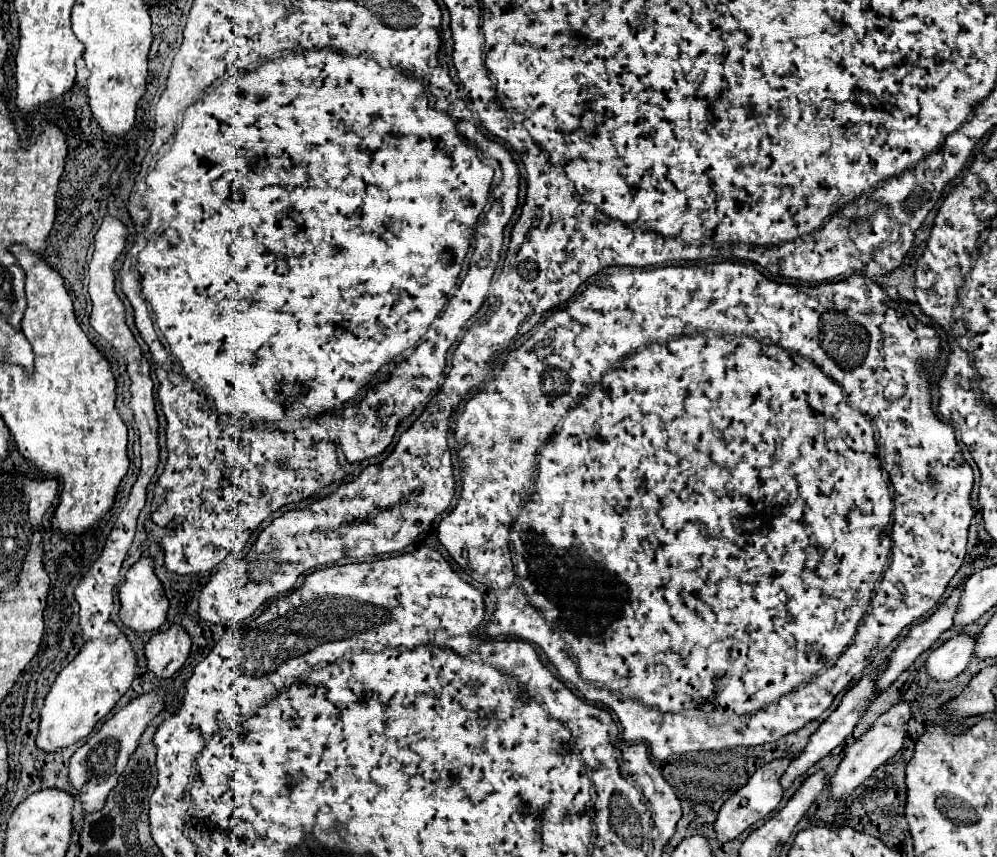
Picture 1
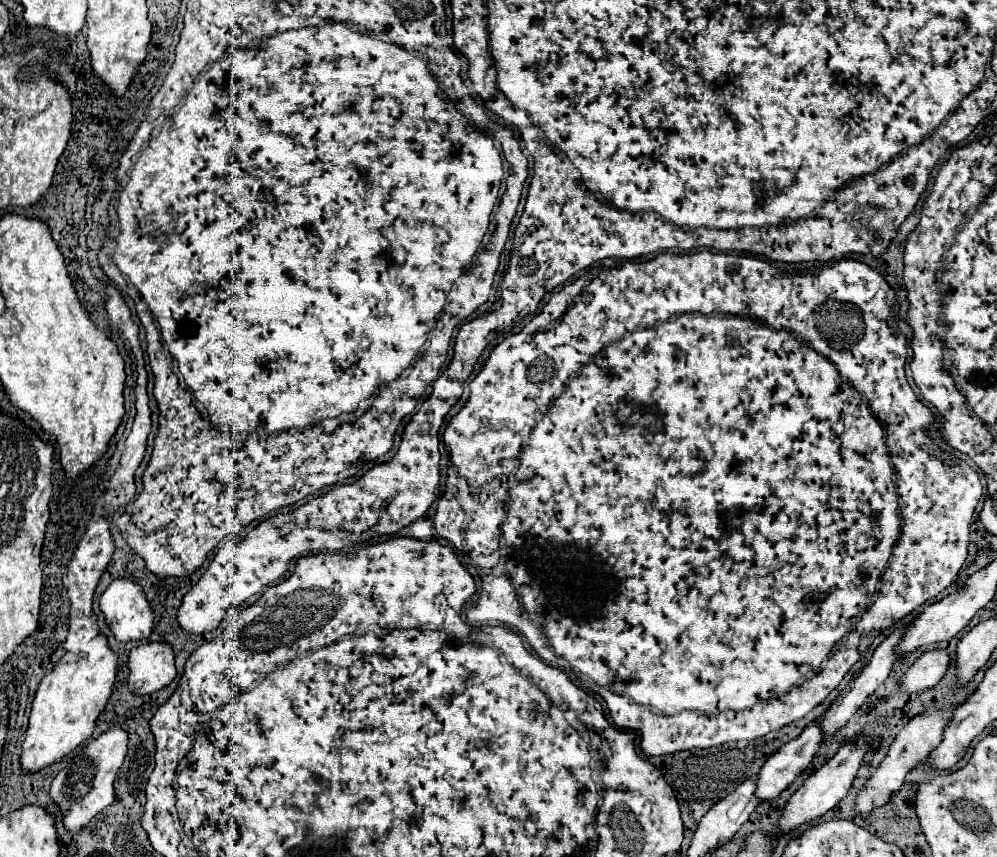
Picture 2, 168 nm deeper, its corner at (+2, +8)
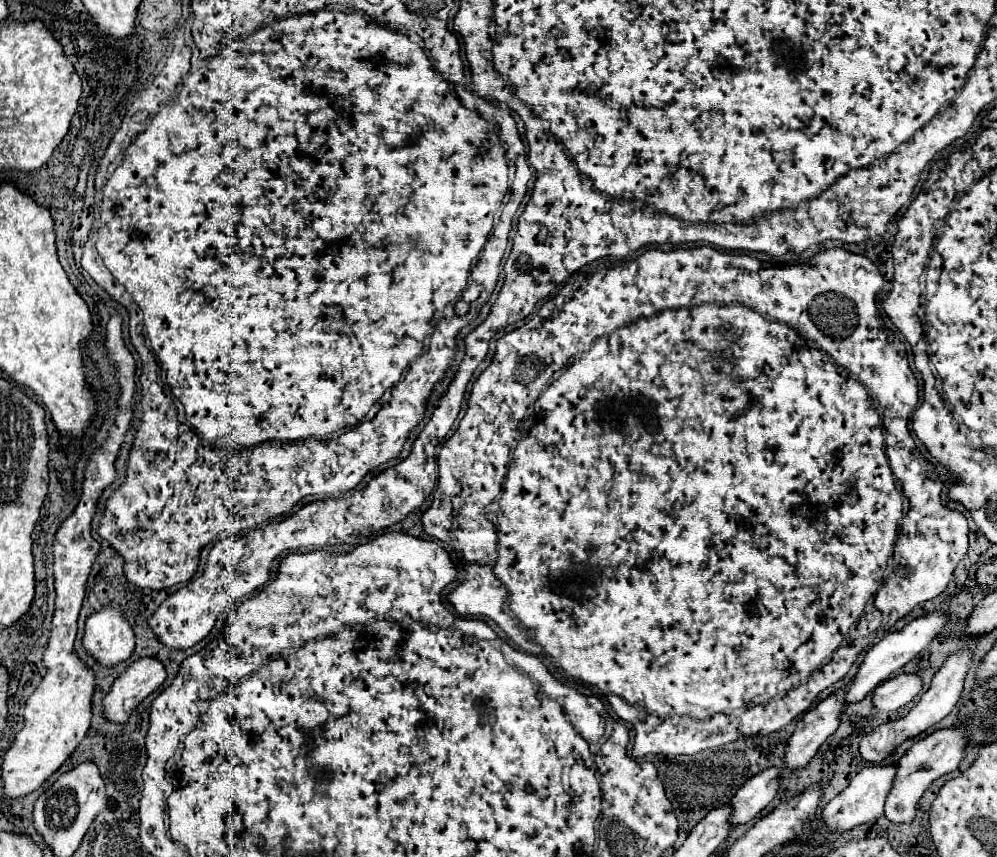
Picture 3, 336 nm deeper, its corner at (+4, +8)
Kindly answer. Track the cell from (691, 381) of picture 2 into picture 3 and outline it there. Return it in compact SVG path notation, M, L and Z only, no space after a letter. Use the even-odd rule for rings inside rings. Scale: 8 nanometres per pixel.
M699 246L699 247L694 247L694 248L680 248L680 247L677 247L677 250L657 250L657 248L651 248L651 250L647 250L647 252L645 252L645 254L643 254L643 256L639 256L639 258L637 258L637 260L627 260L627 262L623 262L623 264L621 264L621 266L615 266L615 260L609 260L609 262L607 262L607 264L603 264L603 262L601 262L601 260L595 260L595 262L591 262L591 264L587 264L587 266L583 266L583 268L581 268L581 270L577 270L577 272L575 272L575 276L571 276L571 278L569 278L569 282L567 282L567 284L565 284L565 286L563 286L563 288L561 288L561 292L559 292L559 294L557 294L557 296L555 296L555 298L551 298L551 300L547 300L547 302L545 302L545 304L543 304L543 306L541 306L541 308L539 308L539 312L537 312L537 314L535 314L535 316L533 316L533 318L531 318L531 320L529 320L529 322L527 322L527 324L525 324L525 326L521 326L521 328L517 328L517 330L513 330L513 332L509 332L509 334L505 334L505 336L501 336L501 338L499 338L499 340L497 340L497 350L495 350L495 356L493 356L493 360L491 360L491 364L489 364L489 368L487 368L487 370L483 370L483 372L481 372L481 376L479 376L479 378L477 378L477 380L475 380L475 384L473 384L473 390L471 390L471 396L469 396L469 402L467 402L467 412L465 412L465 416L463 416L463 418L461 418L461 422L459 422L459 428L457 428L457 430L455 430L455 434L453 434L453 436L451 436L451 438L449 438L449 440L447 440L447 442L445 442L445 444L443 444L443 446L441 446L441 450L439 450L439 482L437 482L437 488L435 488L435 492L433 492L433 504L431 504L431 508L429 508L429 510L427 510L427 512L425 512L425 514L423 514L423 528L425 528L425 532L427 532L427 534L429 534L429 536L433 536L433 538L439 538L439 540L443 540L443 542L451 542L451 540L455 540L455 538L457 538L457 542L459 542L459 534L483 534L483 526L491 526L491 522L493 522L493 524L495 524L495 556L496 556L496 555L497 555L497 558L496 558L496 559L495 559L495 562L474 562L474 561L479 561L479 560L471 560L471 558L469 558L469 560L467 560L467 562L465 562L465 566L464 566L464 567L465 567L465 570L469 570L469 574L470 574L470 573L471 573L471 574L472 574L472 575L473 575L473 576L472 576L472 577L473 577L473 580L467 580L467 581L468 581L468 582L470 582L470 584L471 584L471 585L472 585L472 587L474 587L474 588L471 588L471 590L469 590L469 588L463 588L463 586L459 586L459 588L455 588L455 590L453 590L453 592L451 592L451 594L449 594L449 602L451 602L451 604L453 604L453 606L455 606L455 610L457 610L457 614L459 614L459 616L487 616L487 618L491 618L491 620L495 620L495 622L497 622L497 624L499 624L499 626L501 626L501 630L503 630L503 632L505 632L505 634L507 634L507 636L509 636L509 638L511 638L511 640L513 640L513 642L515 642L515 644L517 644L517 646L521 646L521 648L523 648L523 650L525 650L525 652L529 652L529 654L541 654L541 652L543 652L543 650L545 650L545 652L547 652L547 654L551 654L551 656L553 656L553 658L555 658L555 660L557 660L557 662L559 662L559 664L561 664L561 666L563 666L563 670L565 670L565 672L567 672L567 674L569 674L569 676L573 676L573 678L577 678L577 680L583 680L583 682L587 682L587 684L593 684L593 686L597 686L597 688L599 688L599 690L607 690L607 692L609 692L609 694L607 694L607 696L605 696L605 698L607 698L607 702L609 702L609 704L611 704L611 708L613 708L613 712L615 712L615 714L617 714L617 716L619 716L619 718L621 718L621 720L623 720L623 722L627 722L627 724L629 724L629 726L633 726L633 730L635 730L635 742L633 742L633 756L635 756L635 758L641 758L641 756L647 756L647 754L663 754L663 756L679 756L679 755L693 755L693 754L697 754L697 752L701 752L701 751L704 751L704 750L717 750L717 748L721 748L721 746L725 746L725 744L729 744L729 742L733 742L733 740L737 740L737 738L751 738L751 737L753 737L753 736L757 736L757 735L766 735L766 734L769 734L769 733L771 733L771 732L774 732L774 731L778 731L778 730L781 730L781 728L783 728L783 726L785 726L785 724L789 724L789 722L791 722L791 720L795 720L795 718L797 718L797 716L799 716L799 714L803 714L803 712L807 712L807 708L809 708L809 706L811 706L811 702L813 702L813 700L815 700L815 698L817 698L817 696L819 696L819 694L821 694L821 692L823 692L823 690L825 690L825 688L829 688L829 686L831 686L831 684L835 684L835 682L839 682L839 680L841 680L841 678L843 678L843 676L845 676L845 674L847 674L847 672L849 672L849 668L851 668L851 666L853 666L853 664L855 664L855 661L856 661L856 659L857 659L857 657L858 657L858 655L859 655L859 654L860 654L860 653L861 653L861 642L862 642L862 637L863 637L863 639L864 639L864 636L865 636L865 637L867 637L867 636L868 636L868 635L869 635L869 633L870 633L870 632L874 632L874 629L875 629L875 632L877 632L877 628L876 628L876 627L875 627L875 617L876 617L876 614L877 614L877 613L876 613L876 612L877 612L877 611L879 611L879 612L881 612L881 616L882 616L882 624L881 624L881 627L880 627L880 628L882 628L882 629L883 629L883 630L884 630L884 631L885 631L885 632L886 632L886 633L887 633L887 632L892 632L892 631L894 631L894 625L895 625L895 623L896 623L896 622L897 622L897 621L898 621L898 620L899 620L899 619L901 619L901 618L902 618L902 617L904 617L904 616L905 616L905 614L909 614L909 612L911 612L911 610L913 610L913 608L915 608L915 606L917 606L917 604L921 604L921 602L927 602L927 600L931 600L931 598L935 598L935 596L939 596L939 594L941 594L941 592L943 592L943 590L945 590L945 588L947 588L947 584L949 584L949 580L951 580L951 576L953 576L953 570L955 570L955 568L957 568L957 564L959 564L959 562L961 562L961 558L963 558L963 556L965 556L965 552L967 552L967 534L969 534L969 528L967 528L967 518L965 518L965 516L963 516L963 514L961 514L961 512L959 512L959 510L951 510L951 508L947 508L947 506L945 506L945 504L943 504L943 502L941 502L941 490L943 490L943 482L941 482L941 480L940 480L940 479L939 479L939 476L938 476L938 472L937 472L937 470L936 470L936 468L935 468L935 466L934 466L934 465L932 465L932 463L930 463L930 462L929 462L929 461L928 461L928 460L927 460L927 459L926 459L926 458L925 458L925 457L924 457L924 456L923 456L923 454L922 454L922 452L921 452L921 451L920 451L920 450L919 450L919 449L918 449L918 448L917 448L917 446L916 446L916 444L915 444L915 440L913 440L913 436L911 436L911 432L909 432L909 418L910 418L910 416L911 416L911 414L912 414L912 412L913 412L913 411L914 411L914 410L915 410L915 406L917 406L917 400L919 400L919 396L917 396L917 392L919 392L919 386L917 386L917 380L915 380L915 376L913 376L913 372L911 372L911 368L909 368L909 364L907 364L907 352L905 352L905 344L903 344L903 342L901 342L901 340L899 340L899 338L897 338L897 334L895 334L895 332L893 332L893 330L891 330L891 328L887 328L887 326L885 326L885 322L883 322L883 316L881 316L881 312L879 312L879 292L881 292L881 288L883 288L883 284L885 284L885 280L883 280L883 276L881 276L881 272L879 272L879 270L877 270L877 266L875 266L875 264L873 264L873 262L871 262L871 260L869 260L869 258L865 258L865 256L861 256L861 254L853 254L853 252L847 252L847 250L843 250L843 248L831 248L831 250L823 250L823 252L817 252L817 254L813 254L813 256L811 256L811 258L805 258L805 260L799 260L799 262L795 262L795 264L789 264L789 263L783 263L783 264L777 264L777 261L776 261L776 260L775 260L775 259L774 259L774 257L771 257L771 256L769 256L769 255L767 255L767 254L765 254L765 253L761 253L761 252L760 252L760 253L758 253L758 254L754 254L754 253L753 253L753 254L750 254L750 255L749 255L749 254L740 254L740 253L724 253L724 252L717 252L717 250L713 250L713 248L711 248L711 246ZM703 302L715 302L715 304L723 304L723 306L715 306L715 304L703 304ZM697 304L701 304L701 306L697 306ZM727 304L741 304L741 306L727 306ZM687 306L695 306L695 308L687 308ZM667 308L677 308L677 310L667 310ZM755 310L759 310L759 314L757 314L757 312L755 312ZM659 312L661 312L661 314L659 314ZM655 314L659 314L659 316L655 316ZM761 314L767 314L767 316L769 316L769 318L783 318L783 322L787 322L787 326L785 326L785 324L779 324L779 322L773 322L773 320L767 320L767 318L763 318L763 316L761 316ZM649 316L651 316L651 318L649 318ZM635 318L639 318L639 320L637 320L637 322L633 322L633 320L635 320ZM629 322L631 322L631 326L625 326L625 324L629 324ZM621 326L623 326L623 330L617 330L617 328L621 328ZM789 326L791 326L791 328L793 328L793 330L791 330L791 328L789 328ZM795 330L799 330L799 334L803 334L803 338L807 338L807 342L815 342L815 346L819 346L819 348L821 348L821 350L817 350L817 348L811 348L811 346L807 346L807 342L805 342L805 340L803 340L803 338L801 338L801 336L799 336L799 334L797 334L797 332L795 332ZM611 332L613 332L613 334L611 334ZM599 334L609 334L609 336L605 336L605 338L599 338ZM595 338L599 338L599 340L597 340L597 342L595 342ZM591 342L595 342L595 344L593 344L593 348L591 348L591 350L589 350L589 346L591 346ZM575 350L583 350L583 356L581 356L581 358L579 358L579 354L575 354ZM587 350L589 350L589 352L587 352ZM585 352L587 352L587 354L585 354ZM823 352L827 352L827 354L829 354L829 356L831 356L831 358L833 358L833 360L835 360L835 362L837 362L837 364L839 364L839 366L835 366L835 364L833 364L833 362L831 362L831 358L827 358L827 354L823 354ZM573 358L579 358L579 360L575 360L575 362L573 362L573 364L571 364L571 366L569 366L569 368L567 368L567 370L565 370L565 372L563 372L563 374L561 374L561 376L559 376L559 378L557 378L557 380L555 380L555 382L553 382L553 378L555 378L555 374L559 374L559 370L563 370L563 366L567 366L567 364L569 364L569 362L571 362L571 360L573 360ZM841 366L843 366L843 368L845 368L845 370L843 370L843 368L841 368ZM847 372L851 372L851 374L847 374ZM851 376L855 376L855 378L859 378L859 382L857 382L857 380L855 380L855 378L851 378ZM551 382L553 382L553 384L551 384ZM861 382L863 382L863 384L861 384ZM549 384L551 384L551 386L549 386ZM543 390L545 390L545 392L543 392ZM539 394L541 394L541 396L539 396ZM869 394L871 394L871 398L869 398ZM535 398L539 398L539 400L537 400L537 402L535 402ZM534 405L535 405L535 406L534 406ZM877 413L878 413L878 414L877 414ZM503 464L505 464L505 470L503 470ZM507 464L509 464L509 466L507 466ZM463 490L465 490L465 492L463 492ZM491 502L492 502L492 503L491 503ZM487 512L495 512L495 513L496 513L496 515L495 515L495 519L493 519L493 520L492 520L492 519L491 519L491 517L490 517L490 514L489 514L489 513L487 513ZM451 528L453 528L453 530L451 530ZM885 570L886 570L886 571L885 571ZM492 571L493 571L493 572L495 572L495 575L494 575L494 573L493 573L493 572L492 572ZM894 571L897 571L897 572L894 572ZM883 574L885 574L885 579L886 579L886 578L887 578L887 580L885 580L885 582L883 582ZM890 574L891 574L891 576L889 576L889 575L890 575ZM495 576L497 576L497 578L499 578L499 580L501 580L501 582L503 582L503 584L502 584L502 583L501 583L501 582L500 582L500 581L499 581L499 580L498 580L498 579L497 579L497 578L496 578L496 577L495 577ZM888 577L889 577L889 578L888 578ZM881 582L883 582L883 586L881 586ZM879 586L881 586L881 590L879 590ZM877 590L879 590L879 592L877 592ZM875 592L877 592L877 594L875 594ZM873 594L875 594L875 602L873 602L873 606L875 606L875 609L874 609L874 611L873 611L873 612L871 612L871 613L870 613L870 614L866 614L866 613L864 613L864 614L863 614L863 610L865 610L865 606L867 606L867 602L869 602L869 600L871 600L871 596L873 596ZM861 614L863 614L863 615L862 615L862 616L861 616ZM515 616L517 616L517 618L516 618L516 617L515 617ZM859 616L861 616L861 618L860 618L860 620L859 620ZM857 620L859 620L859 621L860 621L860 624L861 624L861 622L862 622L862 620L863 620L863 622L862 622L862 624L866 624L866 623L867 623L867 622L870 622L870 623L872 623L872 624L873 624L873 625L874 625L874 627L867 627L867 626L866 626L866 627L865 627L865 626L863 626L863 625L862 625L862 626L861 626L861 625L860 625L860 626L858 626L858 627L855 627L855 626L856 626L856 625L857 625L857 624L855 624L855 622L857 622ZM520 622L521 622L521 624L523 624L523 626L525 626L525 628L527 628L527 630L529 630L529 634L527 634L527 630L523 630L523 626L522 626L522 625L521 625L521 624L520 624ZM853 624L854 624L854 625L853 625ZM851 626L852 626L852 627L851 627ZM849 628L850 628L850 630L849 630ZM847 632L849 632L849 633L848 633L848 634L847 634ZM845 634L847 634L847 635L846 635L846 636L845 636ZM529 636L531 636L531 638L533 638L533 640L535 640L535 642L531 642L531 638L529 638ZM843 638L844 638L844 639L843 639ZM841 640L843 640L843 641L842 641L842 642L841 642ZM839 644L840 644L840 646L839 646ZM837 646L839 646L839 647L838 647L838 648L837 648ZM541 648L543 648L543 650L541 650ZM835 648L837 648L837 649L836 649L836 650L835 650ZM833 650L835 650L835 651L834 651L834 652L833 652ZM831 654L833 654L833 656L831 656ZM829 656L831 656L831 660L829 660L829 662L825 662L825 660L827 660L827 658L829 658ZM823 662L825 662L825 664L823 664ZM815 670L817 670L817 672L815 672ZM785 692L787 692L787 694L785 694ZM616 694L617 694L617 695L616 695ZM617 696L619 696L619 698L617 698ZM621 698L623 698L623 700L621 700ZM765 702L766 702L766 703L765 703ZM630 704L631 704L631 705L630 705ZM673 714L677 714L677 715L673 715ZM659 716L660 716L660 717L659 717ZM661 716L665 716L665 717L661 717ZM703 718L706 718L706 719L703 719Z

